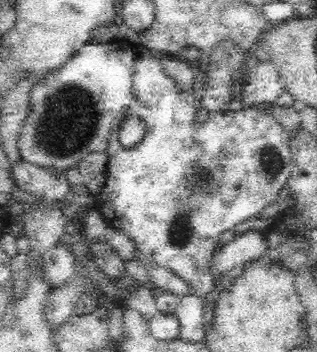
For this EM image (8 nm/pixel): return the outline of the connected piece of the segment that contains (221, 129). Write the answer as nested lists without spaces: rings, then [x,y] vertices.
[[[141,44],[134,47],[139,56],[132,72],[133,102],[122,117],[141,117],[146,122],[145,136],[133,148],[123,148],[117,131],[123,119],[119,116],[114,121],[105,150],[109,157],[104,173],[105,183],[95,195],[94,207],[101,211],[109,229],[120,230],[135,242],[144,260],[178,274],[193,287],[191,293],[205,302],[205,296],[212,292],[217,279],[209,268],[220,246],[219,235],[235,229],[245,220],[261,217],[263,208],[276,202],[280,191],[286,192],[293,175],[291,132],[260,105],[237,111],[209,111],[208,118],[198,122],[195,116],[203,108],[201,100],[183,92],[179,84],[164,73],[158,54]]]

